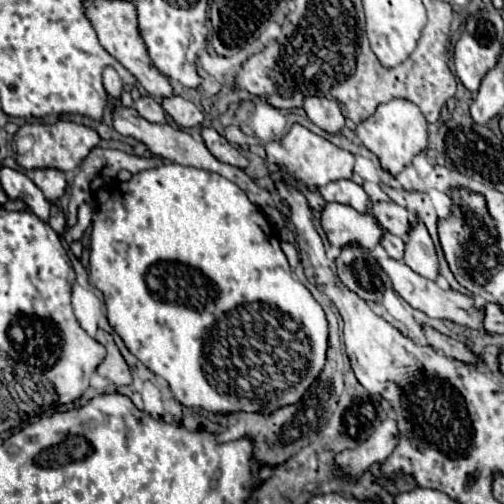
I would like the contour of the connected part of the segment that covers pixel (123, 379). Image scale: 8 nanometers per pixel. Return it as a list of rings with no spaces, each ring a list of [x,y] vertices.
[[[97,330],[97,336],[95,336],[97,342],[101,342],[105,348],[107,348],[107,356],[105,360],[97,366],[97,374],[113,380],[117,386],[123,386],[123,384],[131,384],[131,372],[129,372],[129,366],[125,362],[125,358],[121,356],[113,336],[105,330]]]

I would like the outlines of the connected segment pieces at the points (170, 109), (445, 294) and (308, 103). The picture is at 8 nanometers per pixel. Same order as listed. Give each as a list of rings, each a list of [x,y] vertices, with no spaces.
[[[171,96],[171,98],[163,98],[161,106],[183,128],[193,128],[203,124],[205,116],[191,100],[185,100],[181,96]]]
[[[385,258],[383,262],[383,270],[389,274],[389,278],[393,280],[393,288],[397,290],[397,294],[407,302],[411,304],[413,308],[425,312],[427,316],[431,318],[441,318],[441,320],[451,320],[453,324],[459,324],[459,326],[467,326],[467,328],[473,328],[477,332],[485,332],[483,328],[483,310],[479,306],[475,306],[473,298],[469,294],[461,294],[457,290],[443,290],[437,282],[433,280],[427,280],[423,276],[419,276],[417,272],[413,272],[405,262],[397,262],[393,258]]]
[[[305,96],[303,108],[309,120],[327,132],[341,132],[345,126],[345,118],[337,100],[329,100],[325,96]]]

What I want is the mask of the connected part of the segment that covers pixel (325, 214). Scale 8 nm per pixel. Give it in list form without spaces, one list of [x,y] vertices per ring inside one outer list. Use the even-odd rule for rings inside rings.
[[[325,204],[321,210],[321,226],[327,234],[327,240],[333,246],[343,248],[349,242],[357,242],[365,248],[375,248],[383,230],[369,218],[369,214],[359,214],[351,206]]]

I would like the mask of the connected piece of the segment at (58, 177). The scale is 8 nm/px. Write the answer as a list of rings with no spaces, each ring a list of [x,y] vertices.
[[[37,168],[37,170],[33,170],[33,182],[45,194],[45,198],[55,202],[65,192],[67,176],[65,176],[65,172],[55,170],[55,168]]]

